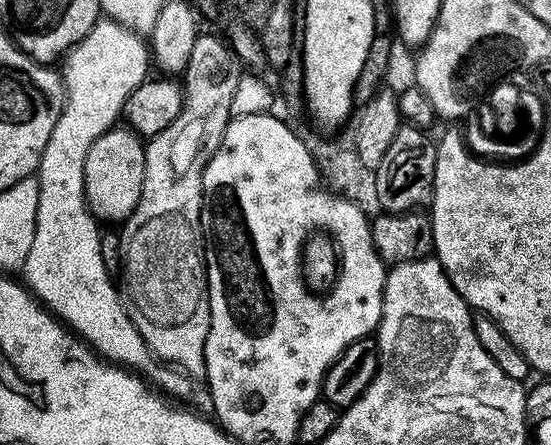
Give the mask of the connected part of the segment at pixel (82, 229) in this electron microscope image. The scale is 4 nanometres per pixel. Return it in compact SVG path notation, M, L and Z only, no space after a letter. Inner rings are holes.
M102 18L98 20L97 25L89 31L87 38L83 38L77 45L70 48L67 55L64 57L63 65L65 64L65 68L63 67L63 79L65 81L65 105L59 114L59 118L55 122L55 130L51 130L51 138L47 138L47 146L43 150L41 165L39 165L35 173L37 181L39 182L39 210L37 211L37 221L35 222L35 242L31 242L31 254L27 254L27 262L23 269L23 283L25 287L49 309L49 311L69 329L70 332L80 336L81 339L101 357L101 359L107 360L111 364L116 364L140 376L142 380L160 389L166 397L177 398L173 396L182 396L183 399L189 400L197 392L196 386L193 385L196 384L194 379L187 375L187 373L182 372L180 368L166 366L162 361L158 360L147 346L147 342L143 342L143 334L139 334L135 322L131 322L131 318L125 309L123 297L119 291L118 285L115 283L115 280L113 285L113 280L109 277L108 270L105 269L105 256L101 253L101 232L97 229L98 221L95 219L93 213L89 211L89 205L85 202L85 191L83 190L83 165L87 162L87 150L91 150L91 146L95 146L95 138L102 136L104 132L109 131L110 128L114 127L114 125L122 119L127 98L150 75L151 48L146 41L144 44L141 40L144 39L142 39L138 33L123 27L123 25L118 24L116 20Z

